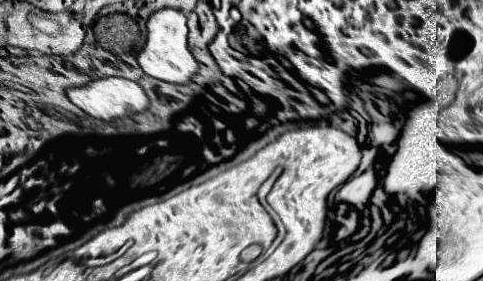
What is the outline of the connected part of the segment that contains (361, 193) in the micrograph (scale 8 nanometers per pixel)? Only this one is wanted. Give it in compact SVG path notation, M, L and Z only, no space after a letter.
M369 166L363 174L349 178L335 192L335 202L347 202L347 204L353 204L355 208L363 208L369 202L375 186L377 186L377 176L373 166Z

